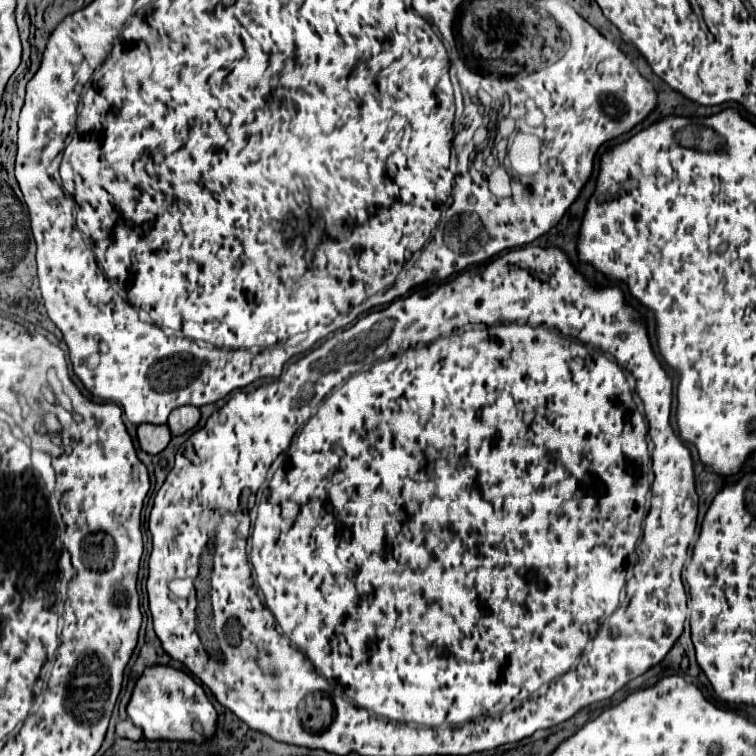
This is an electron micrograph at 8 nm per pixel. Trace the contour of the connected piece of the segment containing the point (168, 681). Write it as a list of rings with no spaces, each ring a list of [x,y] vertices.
[[[154,664],[144,670],[144,674],[136,680],[132,698],[126,706],[128,718],[142,728],[144,736],[150,740],[190,740],[202,742],[210,738],[216,730],[216,710],[208,700],[204,688],[192,680],[184,670]]]

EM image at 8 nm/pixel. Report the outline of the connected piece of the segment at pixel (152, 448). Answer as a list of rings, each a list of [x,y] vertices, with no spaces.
[[[140,424],[138,426],[138,444],[144,452],[148,454],[158,454],[162,452],[168,442],[170,442],[170,430],[166,424],[156,426],[156,424]]]

